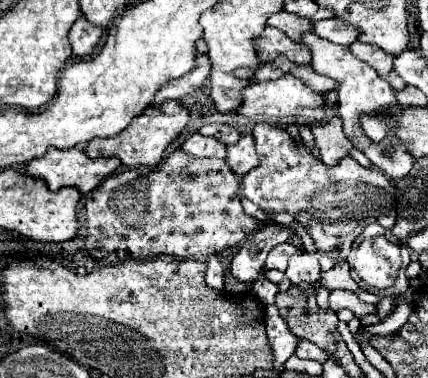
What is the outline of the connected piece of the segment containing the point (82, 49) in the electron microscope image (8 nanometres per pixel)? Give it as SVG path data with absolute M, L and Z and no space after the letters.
M80 17L70 29L70 45L74 49L74 57L78 59L90 57L98 47L100 37L102 37L102 29L94 29L94 25L88 25L88 21Z

